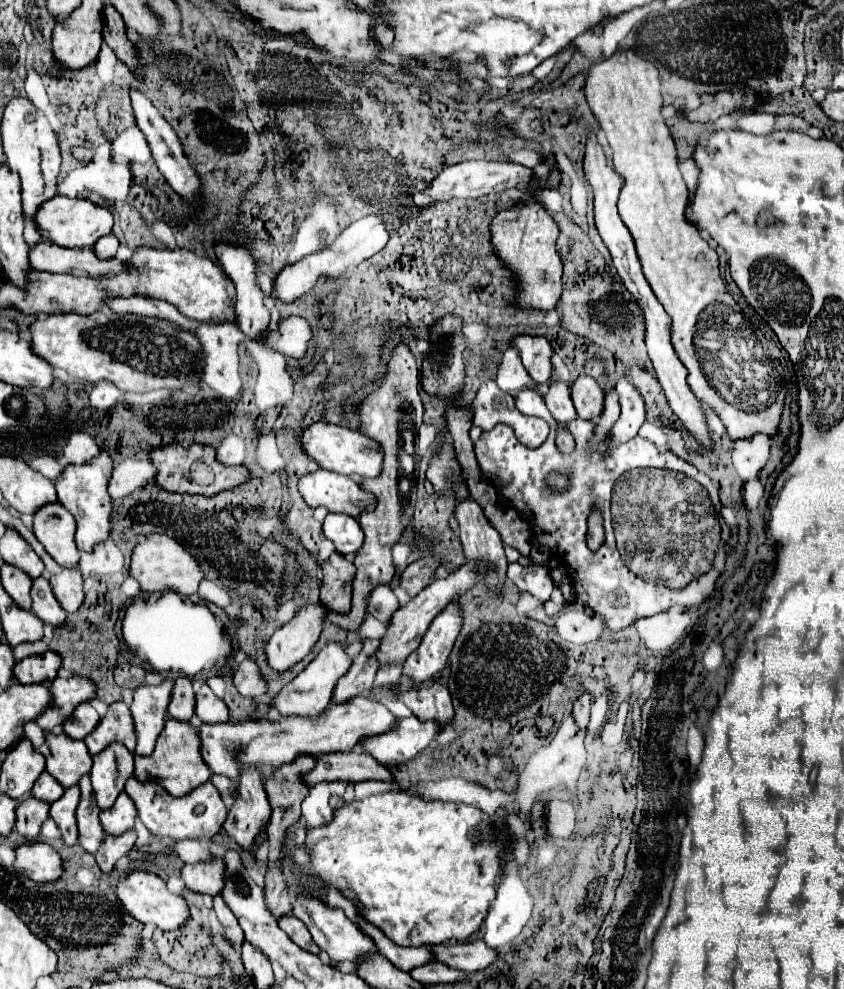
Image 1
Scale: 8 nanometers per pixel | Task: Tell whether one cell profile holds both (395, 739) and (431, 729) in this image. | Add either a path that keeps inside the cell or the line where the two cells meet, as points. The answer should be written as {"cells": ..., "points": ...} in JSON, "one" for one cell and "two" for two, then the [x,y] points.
{"cells":"one","points":[[395,741]]}

